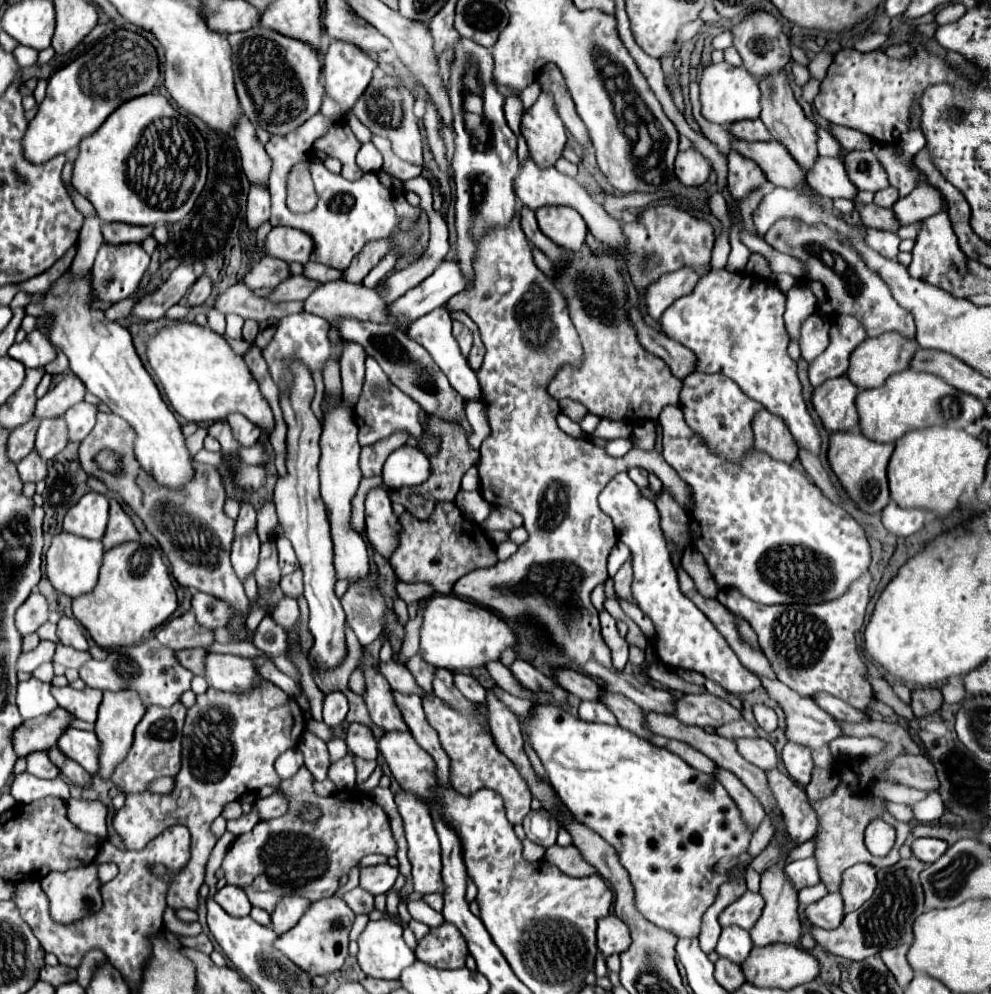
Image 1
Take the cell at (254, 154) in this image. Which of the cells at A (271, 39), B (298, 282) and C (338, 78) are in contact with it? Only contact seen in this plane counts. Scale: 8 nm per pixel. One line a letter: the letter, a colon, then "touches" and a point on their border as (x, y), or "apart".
A: touches (249, 119)
B: apart
C: apart

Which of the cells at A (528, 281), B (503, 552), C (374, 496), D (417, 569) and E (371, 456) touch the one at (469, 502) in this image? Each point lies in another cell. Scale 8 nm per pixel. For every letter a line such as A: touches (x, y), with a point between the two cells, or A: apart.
A: touches (484, 498)
B: apart
C: apart
D: touches (464, 513)
E: apart

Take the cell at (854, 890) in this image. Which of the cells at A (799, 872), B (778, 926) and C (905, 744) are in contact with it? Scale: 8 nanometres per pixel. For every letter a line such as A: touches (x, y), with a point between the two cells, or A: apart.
A: apart
B: apart
C: touches (852, 866)

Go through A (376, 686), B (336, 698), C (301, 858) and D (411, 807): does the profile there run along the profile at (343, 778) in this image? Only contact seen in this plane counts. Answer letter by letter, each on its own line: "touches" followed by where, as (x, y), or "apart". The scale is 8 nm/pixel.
A: apart
B: apart
C: touches (346, 788)
D: apart

